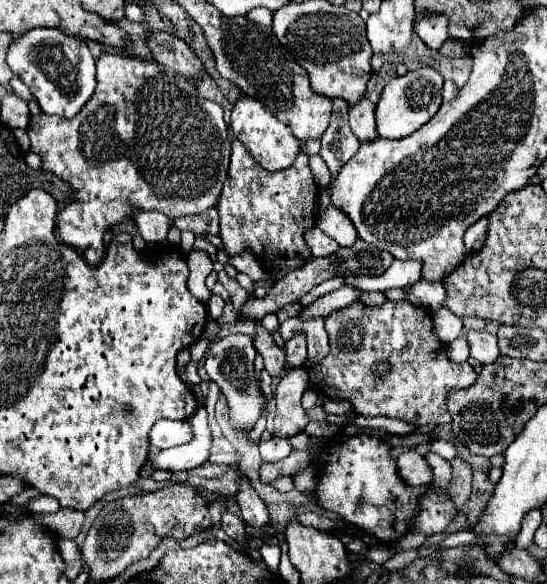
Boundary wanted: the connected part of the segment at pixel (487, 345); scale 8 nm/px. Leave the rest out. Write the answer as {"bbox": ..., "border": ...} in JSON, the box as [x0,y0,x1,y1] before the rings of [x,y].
{"bbox":[467,331,501,365],"border":[[[467,331],[467,341],[471,345],[471,357],[481,365],[495,363],[501,355],[497,347],[497,335],[491,335],[487,331]]]}

